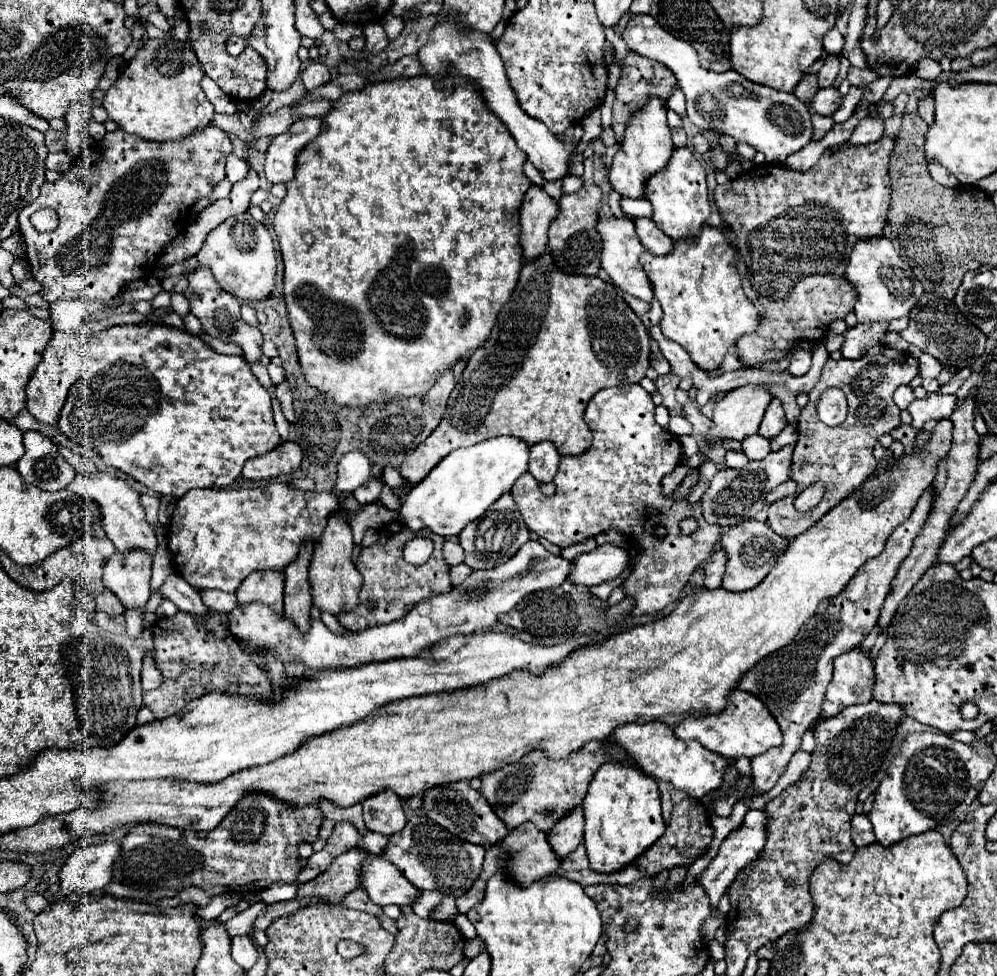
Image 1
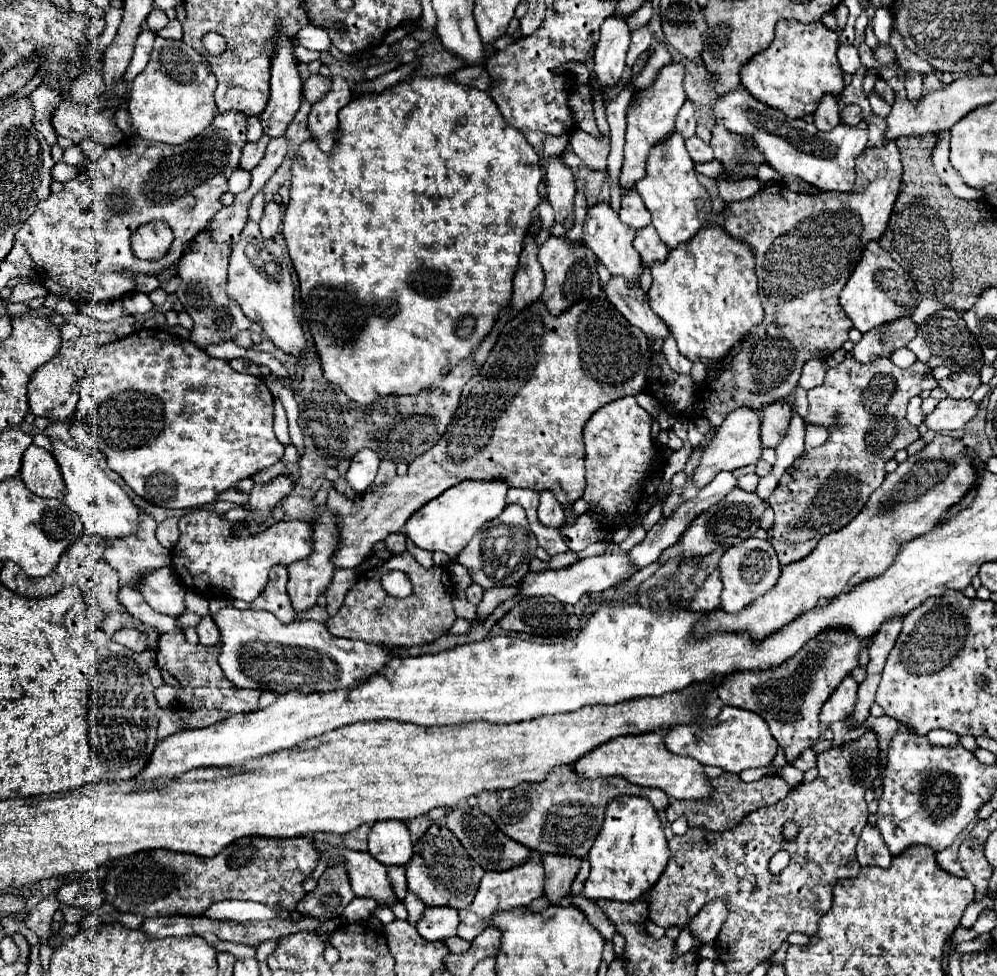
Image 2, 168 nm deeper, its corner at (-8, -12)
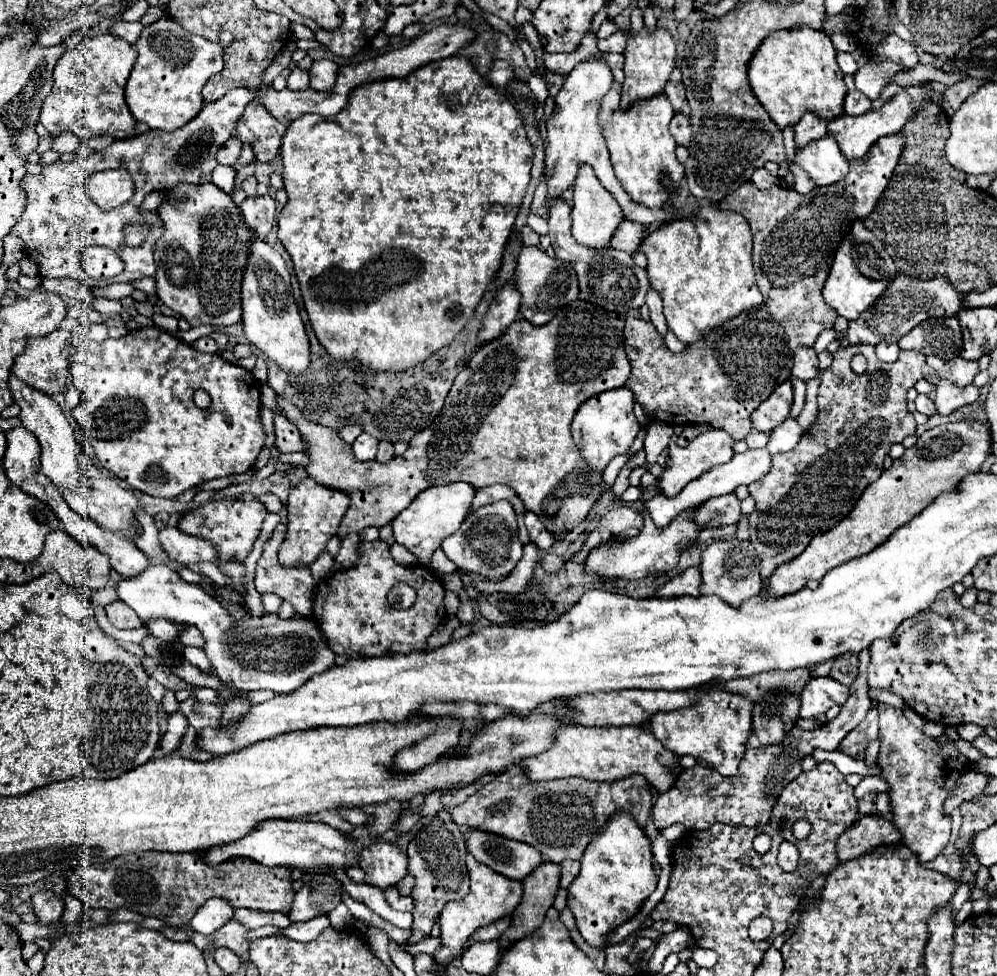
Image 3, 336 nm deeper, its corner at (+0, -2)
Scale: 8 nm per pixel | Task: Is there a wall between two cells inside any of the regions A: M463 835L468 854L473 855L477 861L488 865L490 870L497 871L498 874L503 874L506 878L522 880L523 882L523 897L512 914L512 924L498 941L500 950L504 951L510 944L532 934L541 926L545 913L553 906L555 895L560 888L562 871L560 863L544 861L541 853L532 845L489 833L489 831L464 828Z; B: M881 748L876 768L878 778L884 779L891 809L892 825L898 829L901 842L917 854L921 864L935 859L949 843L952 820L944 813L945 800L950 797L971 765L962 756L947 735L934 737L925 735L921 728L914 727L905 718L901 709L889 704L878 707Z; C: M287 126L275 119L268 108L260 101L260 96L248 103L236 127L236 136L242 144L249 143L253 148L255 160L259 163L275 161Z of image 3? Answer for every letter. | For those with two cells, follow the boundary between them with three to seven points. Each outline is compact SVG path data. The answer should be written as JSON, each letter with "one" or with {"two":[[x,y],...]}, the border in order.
{"A":{"two":[[543,861],[532,870],[522,880]]},"B":"one","C":"one"}

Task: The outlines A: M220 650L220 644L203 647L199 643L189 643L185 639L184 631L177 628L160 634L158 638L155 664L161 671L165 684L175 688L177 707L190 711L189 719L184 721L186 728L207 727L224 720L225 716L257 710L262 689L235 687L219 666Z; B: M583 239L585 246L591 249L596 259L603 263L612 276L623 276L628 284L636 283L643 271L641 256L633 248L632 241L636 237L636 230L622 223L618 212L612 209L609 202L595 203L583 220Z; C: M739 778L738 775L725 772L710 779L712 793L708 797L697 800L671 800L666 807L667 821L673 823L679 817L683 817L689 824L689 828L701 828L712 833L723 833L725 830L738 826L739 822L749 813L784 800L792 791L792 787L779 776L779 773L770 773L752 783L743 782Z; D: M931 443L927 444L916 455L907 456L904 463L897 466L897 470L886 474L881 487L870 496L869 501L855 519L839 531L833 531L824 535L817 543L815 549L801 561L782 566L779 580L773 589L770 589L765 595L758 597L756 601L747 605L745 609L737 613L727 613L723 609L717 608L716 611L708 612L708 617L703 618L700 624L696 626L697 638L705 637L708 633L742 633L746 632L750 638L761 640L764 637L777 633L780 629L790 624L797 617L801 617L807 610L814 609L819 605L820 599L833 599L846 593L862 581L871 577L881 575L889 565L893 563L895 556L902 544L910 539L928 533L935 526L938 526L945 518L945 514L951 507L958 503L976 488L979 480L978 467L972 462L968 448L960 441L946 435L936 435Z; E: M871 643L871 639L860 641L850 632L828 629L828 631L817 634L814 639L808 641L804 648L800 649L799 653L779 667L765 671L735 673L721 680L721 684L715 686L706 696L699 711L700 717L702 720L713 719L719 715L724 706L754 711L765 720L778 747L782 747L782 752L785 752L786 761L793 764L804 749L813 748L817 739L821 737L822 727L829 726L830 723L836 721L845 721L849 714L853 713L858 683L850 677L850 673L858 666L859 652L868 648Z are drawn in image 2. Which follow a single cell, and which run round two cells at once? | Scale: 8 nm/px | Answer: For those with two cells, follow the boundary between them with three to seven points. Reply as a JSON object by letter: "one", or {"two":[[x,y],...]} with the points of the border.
{"A":"one","B":"one","C":"one","D":"one","E":{"two":[[849,676],[847,675],[838,684],[820,707],[818,721],[821,727]]}}

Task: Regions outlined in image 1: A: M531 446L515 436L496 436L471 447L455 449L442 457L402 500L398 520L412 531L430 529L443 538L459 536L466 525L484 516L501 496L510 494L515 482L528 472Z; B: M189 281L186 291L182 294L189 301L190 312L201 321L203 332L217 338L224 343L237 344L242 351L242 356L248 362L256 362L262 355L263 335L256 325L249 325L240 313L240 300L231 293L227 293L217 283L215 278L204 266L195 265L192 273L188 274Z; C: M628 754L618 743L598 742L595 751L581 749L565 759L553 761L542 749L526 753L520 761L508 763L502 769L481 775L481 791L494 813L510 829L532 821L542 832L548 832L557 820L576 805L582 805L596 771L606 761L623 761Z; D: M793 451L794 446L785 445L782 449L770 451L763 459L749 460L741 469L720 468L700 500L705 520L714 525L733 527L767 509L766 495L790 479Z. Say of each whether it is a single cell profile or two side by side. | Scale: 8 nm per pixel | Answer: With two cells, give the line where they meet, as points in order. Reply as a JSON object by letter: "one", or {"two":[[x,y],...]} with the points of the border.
{"A":"one","B":"one","C":"one","D":"one"}

